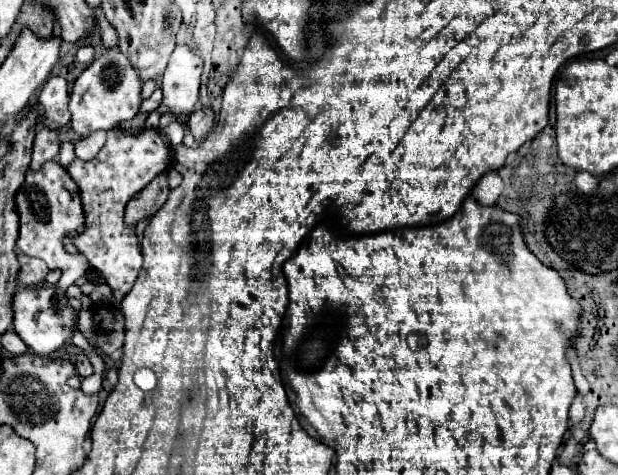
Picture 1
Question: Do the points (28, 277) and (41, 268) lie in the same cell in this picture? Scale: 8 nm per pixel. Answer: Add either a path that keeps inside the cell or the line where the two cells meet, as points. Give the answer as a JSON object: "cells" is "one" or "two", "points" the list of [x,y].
{"cells":"one","points":[[38,277]]}

